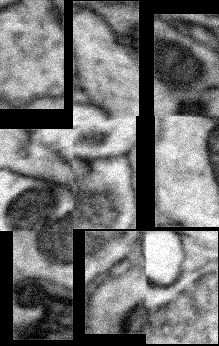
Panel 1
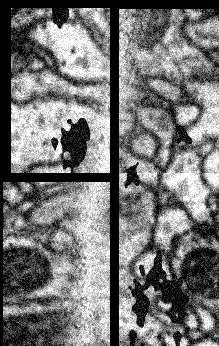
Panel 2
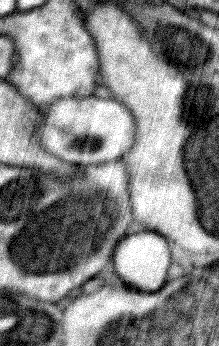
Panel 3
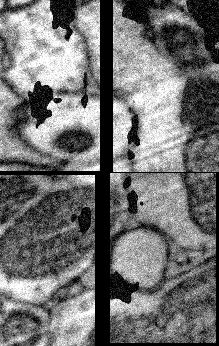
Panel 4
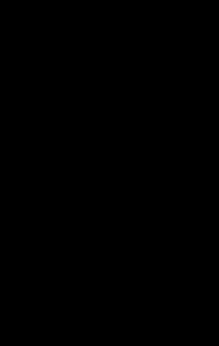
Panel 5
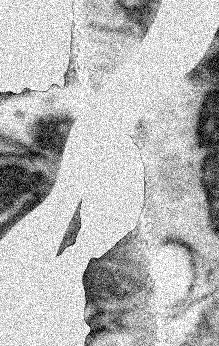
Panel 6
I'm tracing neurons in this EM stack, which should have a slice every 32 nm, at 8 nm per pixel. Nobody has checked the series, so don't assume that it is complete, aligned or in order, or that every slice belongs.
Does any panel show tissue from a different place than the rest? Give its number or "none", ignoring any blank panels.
2

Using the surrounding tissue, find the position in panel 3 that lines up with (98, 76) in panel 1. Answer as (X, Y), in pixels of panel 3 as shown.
(121, 72)

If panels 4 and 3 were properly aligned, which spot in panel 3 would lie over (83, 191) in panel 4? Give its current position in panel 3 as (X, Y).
(98, 190)

